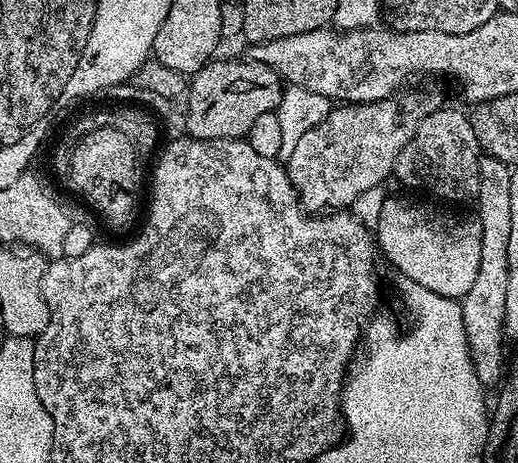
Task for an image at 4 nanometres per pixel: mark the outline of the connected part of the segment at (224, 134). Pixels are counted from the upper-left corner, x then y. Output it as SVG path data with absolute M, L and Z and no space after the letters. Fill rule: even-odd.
M240 60L240 62L212 62L204 66L196 75L191 75L190 85L186 91L188 115L184 122L188 125L187 133L201 140L218 140L219 138L244 138L248 133L248 124L258 120L262 112L275 110L285 87L275 70L264 63Z

